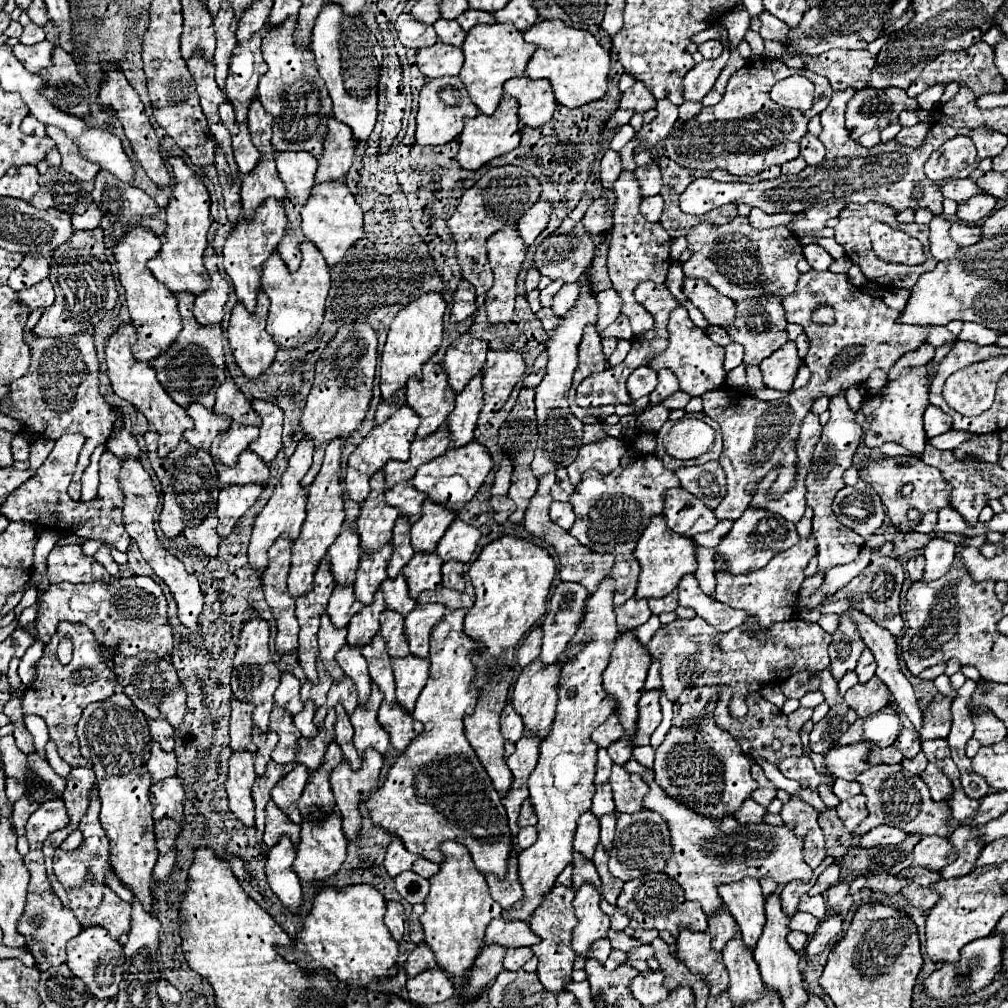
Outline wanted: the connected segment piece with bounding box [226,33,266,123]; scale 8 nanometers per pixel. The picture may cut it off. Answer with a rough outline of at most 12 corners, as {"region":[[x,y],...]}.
{"region":[[260,33],[236,45],[230,61],[228,99],[236,121],[248,107],[266,73]]}

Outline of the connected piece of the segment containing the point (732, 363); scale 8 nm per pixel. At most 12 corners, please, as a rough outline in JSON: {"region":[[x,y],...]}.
{"region":[[738,343],[726,347],[724,369],[730,371],[742,363],[744,349]]}

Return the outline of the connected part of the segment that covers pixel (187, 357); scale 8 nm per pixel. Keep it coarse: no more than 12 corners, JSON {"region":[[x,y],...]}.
{"region":[[178,299],[180,339],[152,367],[182,407],[214,409],[226,379],[222,329]]}

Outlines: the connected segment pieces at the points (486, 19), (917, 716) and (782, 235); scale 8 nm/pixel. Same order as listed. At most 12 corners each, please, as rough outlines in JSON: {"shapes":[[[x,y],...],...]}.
{"shapes":[[[464,11],[458,19],[464,31],[480,23],[494,23],[492,13]],[[850,607],[866,647],[878,663],[898,709],[922,727],[922,709],[900,669],[896,639],[868,615]],[[746,217],[694,225],[684,275],[732,301],[796,291],[802,245]]]}

